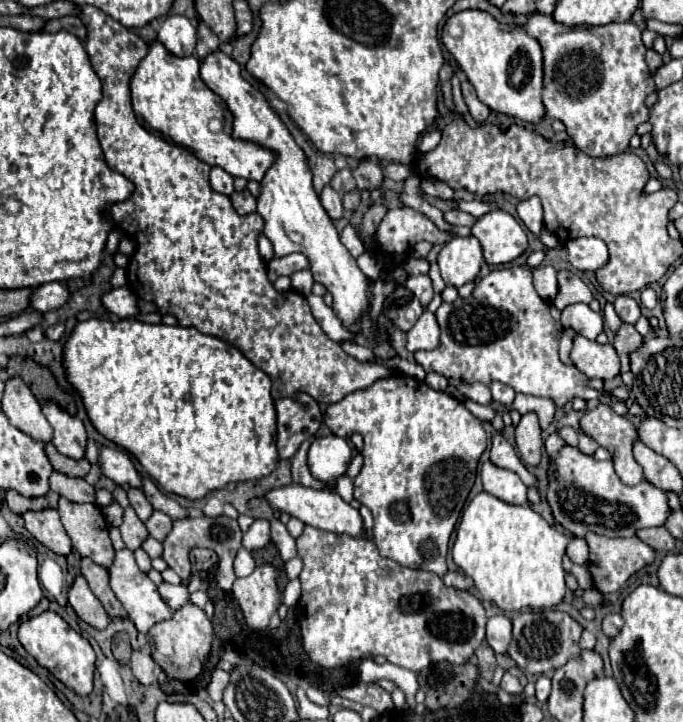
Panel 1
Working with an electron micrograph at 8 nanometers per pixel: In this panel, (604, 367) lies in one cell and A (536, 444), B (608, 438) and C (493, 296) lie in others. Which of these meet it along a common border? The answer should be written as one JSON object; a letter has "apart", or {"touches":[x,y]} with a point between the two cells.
{"A":"apart","B":"apart","C":{"touches":[580,371]}}

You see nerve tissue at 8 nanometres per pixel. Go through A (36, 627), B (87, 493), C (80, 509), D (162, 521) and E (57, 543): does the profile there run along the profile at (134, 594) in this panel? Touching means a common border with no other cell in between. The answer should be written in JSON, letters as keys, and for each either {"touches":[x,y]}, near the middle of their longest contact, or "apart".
{"A":"apart","B":"apart","C":{"touches":[113,560]},"D":"apart","E":"apart"}

